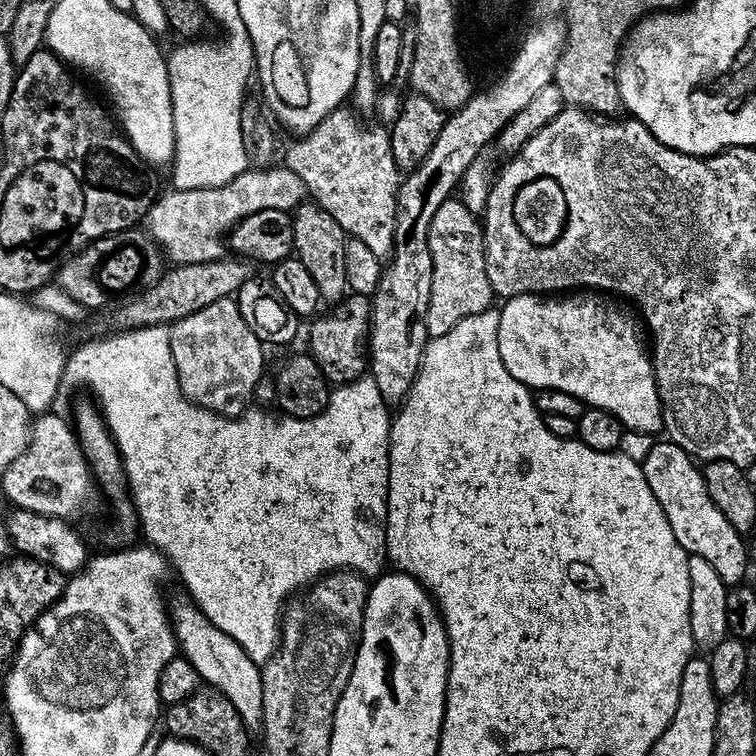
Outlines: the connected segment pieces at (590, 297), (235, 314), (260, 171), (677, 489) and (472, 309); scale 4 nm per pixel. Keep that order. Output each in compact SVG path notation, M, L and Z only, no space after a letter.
M580 290L575 294L523 292L521 296L507 297L503 301L502 316L507 331L509 328L512 333L500 339L498 354L502 354L506 370L510 370L512 377L528 389L565 392L589 408L613 412L625 429L643 432L651 429L651 424L659 425L662 420L654 360L649 349L648 352L644 349L640 332L631 318L612 300L615 299L596 290Z
M218 298L210 306L202 306L202 310L175 321L170 329L170 350L185 398L221 416L243 416L251 405L248 403L253 403L256 383L265 375L266 348L242 318L235 299Z
M286 166L276 167L252 168L217 188L178 188L168 190L165 196L157 195L146 213L147 235L164 247L173 265L221 259L226 252L224 239L239 220L267 208L288 212L301 203L302 185L298 174Z
M653 443L642 467L646 482L650 482L650 490L654 490L654 498L658 498L658 506L662 506L662 514L666 514L666 522L670 522L670 530L674 530L674 538L689 554L706 558L706 562L718 570L718 578L722 578L724 584L739 585L748 572L750 559L745 537L736 532L734 526L722 518L722 510L714 506L697 461L676 444L663 443Z
M449 198L445 204L438 206L438 210L430 222L428 245L432 255L432 281L430 282L430 302L424 317L429 337L434 337L449 332L463 316L473 316L493 307L494 293L484 269L481 223L459 198Z

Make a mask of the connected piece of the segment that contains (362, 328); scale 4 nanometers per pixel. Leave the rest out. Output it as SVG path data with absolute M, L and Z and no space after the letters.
M356 292L345 295L332 312L321 313L309 324L308 340L309 353L322 370L325 380L332 386L349 384L365 373L368 366L365 334L368 330L368 321L371 319L371 299L369 295Z

